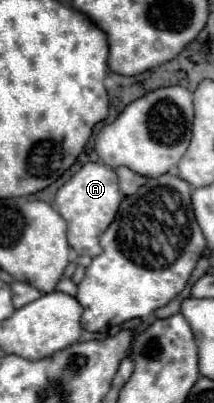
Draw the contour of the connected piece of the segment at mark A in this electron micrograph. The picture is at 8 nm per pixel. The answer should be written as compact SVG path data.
M86 163L68 183L64 183L58 189L54 199L54 209L66 219L68 243L78 255L88 255L88 257L100 255L102 247L98 239L116 217L122 197L124 195L118 189L118 177L114 169L104 163Z

